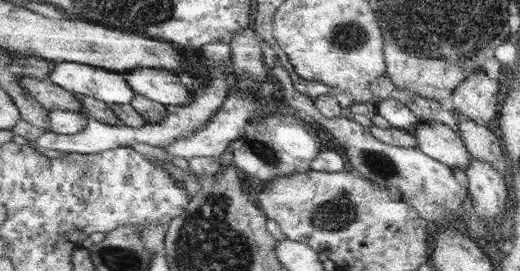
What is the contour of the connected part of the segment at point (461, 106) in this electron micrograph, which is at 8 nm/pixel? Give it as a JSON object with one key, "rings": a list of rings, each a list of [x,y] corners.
{"rings":[[[479,70],[455,90],[453,113],[463,114],[477,123],[491,121],[500,113],[503,95],[499,93],[504,93],[499,79],[491,79],[484,70]]]}

